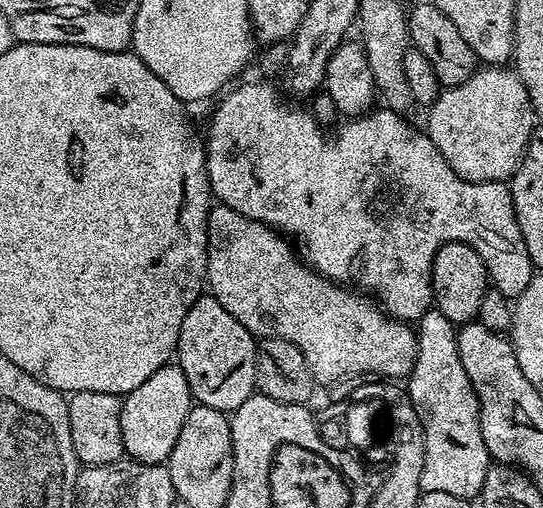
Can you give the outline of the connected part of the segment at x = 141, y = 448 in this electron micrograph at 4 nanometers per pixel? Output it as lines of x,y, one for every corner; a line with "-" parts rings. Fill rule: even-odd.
167,363
149,379
144,379
136,391
122,397
120,435
124,435
126,457
145,465
169,462
172,447
176,447
176,439
180,439
180,427
184,427
191,407
188,379
184,379
184,371
177,363

